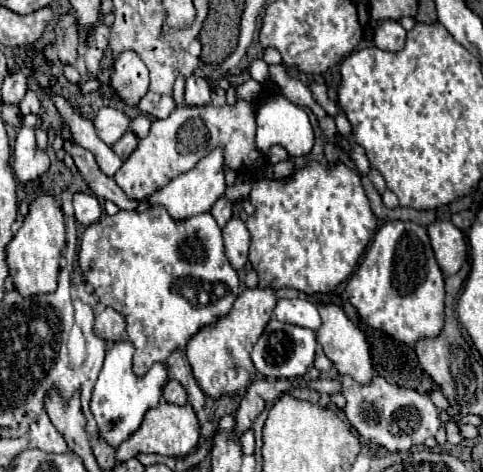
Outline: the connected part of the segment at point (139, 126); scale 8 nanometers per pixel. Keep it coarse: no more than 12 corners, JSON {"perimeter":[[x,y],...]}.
{"perimeter":[[140,113],[130,129],[136,137],[144,137],[150,131],[150,117]]}

